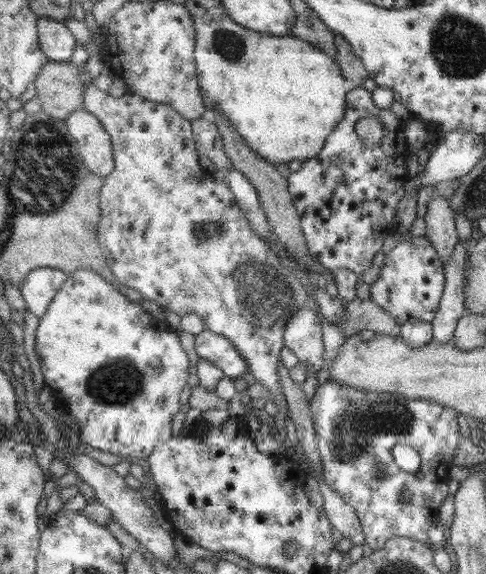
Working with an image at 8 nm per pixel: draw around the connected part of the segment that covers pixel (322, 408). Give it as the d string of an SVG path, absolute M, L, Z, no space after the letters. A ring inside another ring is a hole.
M327 379L317 385L308 404L315 432L318 456L322 465L322 479L342 500L353 508L359 520L366 550L381 549L390 537L406 537L427 544L427 529L438 519L437 510L447 492L448 468L452 466L451 453L459 439L457 416L459 413L448 406L427 402L419 398L406 398L398 393L364 392L360 389L339 385ZM398 443L411 446L421 458L415 474L399 469L391 457L391 448ZM376 465L384 467L384 478L376 478ZM401 492L407 492L409 503L399 503Z

